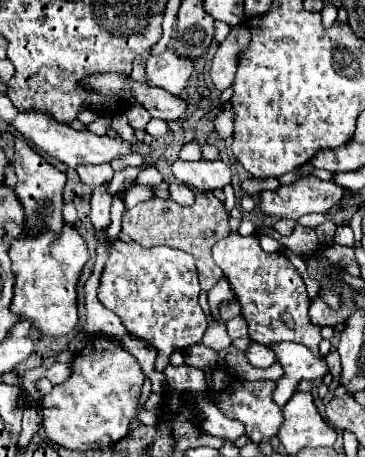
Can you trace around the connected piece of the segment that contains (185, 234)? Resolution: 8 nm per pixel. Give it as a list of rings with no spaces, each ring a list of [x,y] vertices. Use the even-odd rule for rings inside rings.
[[[212,192],[196,194],[196,202],[192,206],[178,206],[174,200],[150,198],[140,206],[134,206],[134,212],[126,212],[122,220],[122,236],[140,244],[142,248],[154,246],[170,246],[192,254],[198,260],[200,286],[202,290],[210,290],[218,278],[222,278],[222,270],[212,262],[212,244],[226,238],[230,234],[228,216],[224,212],[222,202]]]

